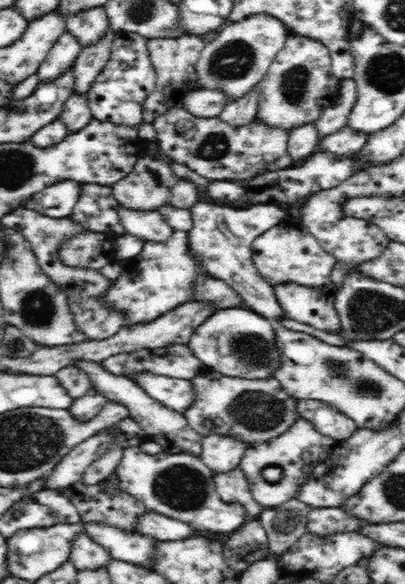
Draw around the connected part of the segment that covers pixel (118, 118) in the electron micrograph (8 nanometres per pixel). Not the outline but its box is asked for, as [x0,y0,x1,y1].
[88,32,156,127]

